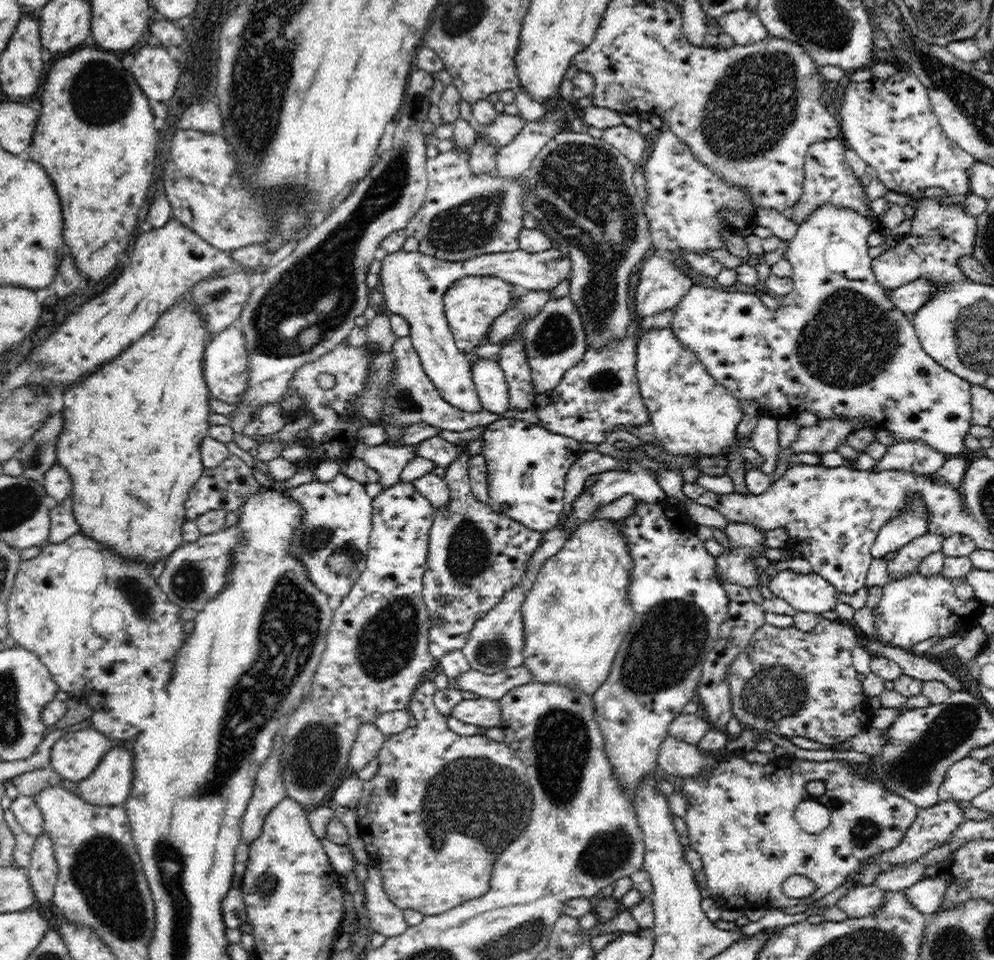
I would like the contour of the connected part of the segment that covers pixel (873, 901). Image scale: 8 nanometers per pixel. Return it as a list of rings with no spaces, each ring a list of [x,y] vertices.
[[[870,885],[859,886],[848,891],[838,900],[837,906],[846,913],[848,919],[853,919],[876,913],[884,902],[884,891],[876,885]]]

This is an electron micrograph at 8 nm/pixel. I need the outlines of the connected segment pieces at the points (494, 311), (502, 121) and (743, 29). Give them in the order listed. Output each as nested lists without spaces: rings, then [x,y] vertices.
[[[479,275],[460,278],[460,281],[454,282],[445,291],[442,298],[444,315],[446,315],[450,330],[454,335],[455,343],[471,360],[477,357],[472,354],[474,347],[486,343],[486,336],[488,336],[492,322],[506,309],[510,309],[512,292],[513,286],[502,278]]]
[[[500,113],[494,122],[476,127],[476,144],[483,142],[487,146],[494,147],[495,150],[500,150],[512,144],[512,140],[526,123],[526,118],[520,113],[515,115]]]
[[[747,9],[723,14],[711,22],[722,26],[723,32],[735,40],[736,45],[753,45],[769,36],[757,13]]]

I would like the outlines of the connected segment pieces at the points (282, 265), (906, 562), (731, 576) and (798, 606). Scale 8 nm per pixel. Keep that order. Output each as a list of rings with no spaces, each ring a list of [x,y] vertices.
[[[413,69],[407,80],[403,105],[399,108],[395,119],[394,148],[376,158],[376,164],[368,172],[368,176],[356,186],[356,190],[346,197],[340,206],[311,233],[294,246],[293,252],[276,266],[262,272],[262,284],[256,286],[248,295],[246,304],[242,306],[240,318],[236,324],[244,337],[244,352],[248,357],[248,384],[242,394],[242,400],[234,402],[234,414],[228,416],[230,427],[234,429],[234,442],[256,461],[258,467],[266,472],[265,463],[258,460],[259,443],[249,436],[243,435],[243,429],[260,413],[265,404],[276,403],[286,396],[289,380],[293,374],[306,363],[331,353],[336,345],[344,342],[354,330],[355,320],[364,314],[370,306],[368,296],[371,290],[367,286],[367,274],[374,260],[374,252],[388,234],[404,229],[409,217],[414,217],[426,198],[428,188],[427,158],[422,132],[422,124],[426,120],[430,106],[430,92],[436,76],[432,73]]]
[[[928,532],[896,551],[896,556],[887,561],[887,571],[892,579],[901,579],[917,572],[918,565],[934,552],[941,550],[943,534]]]
[[[728,523],[725,533],[732,542],[732,552],[719,555],[716,561],[716,574],[719,582],[729,580],[742,586],[759,584],[754,558],[762,556],[766,550],[765,532],[752,525]]]
[[[787,568],[769,577],[768,581],[773,598],[785,600],[797,612],[822,614],[837,605],[834,594],[838,590],[816,573],[796,573]]]

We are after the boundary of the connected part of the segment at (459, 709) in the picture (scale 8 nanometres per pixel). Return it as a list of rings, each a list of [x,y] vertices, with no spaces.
[[[480,697],[478,700],[464,699],[450,709],[450,714],[444,716],[487,729],[500,724],[500,707],[494,699],[485,697]]]

